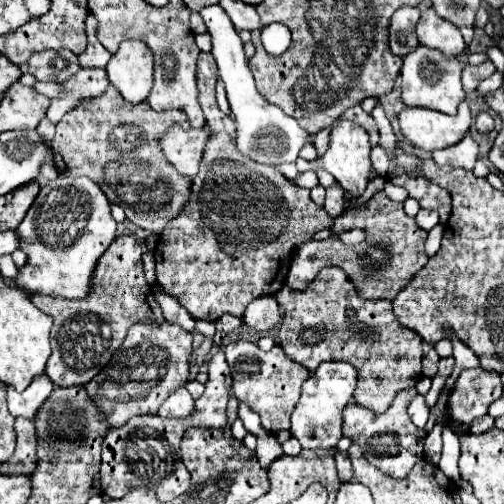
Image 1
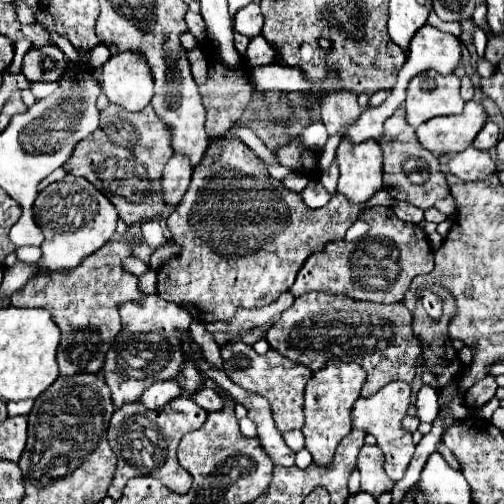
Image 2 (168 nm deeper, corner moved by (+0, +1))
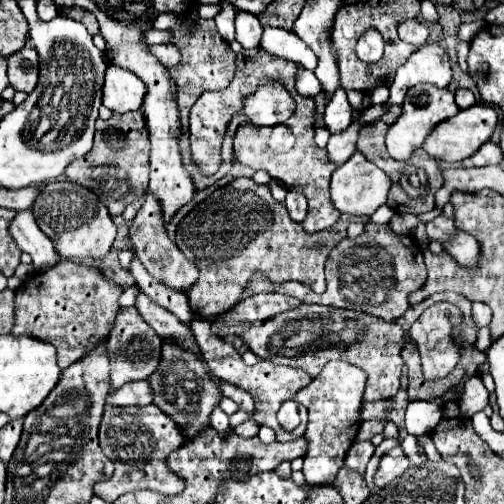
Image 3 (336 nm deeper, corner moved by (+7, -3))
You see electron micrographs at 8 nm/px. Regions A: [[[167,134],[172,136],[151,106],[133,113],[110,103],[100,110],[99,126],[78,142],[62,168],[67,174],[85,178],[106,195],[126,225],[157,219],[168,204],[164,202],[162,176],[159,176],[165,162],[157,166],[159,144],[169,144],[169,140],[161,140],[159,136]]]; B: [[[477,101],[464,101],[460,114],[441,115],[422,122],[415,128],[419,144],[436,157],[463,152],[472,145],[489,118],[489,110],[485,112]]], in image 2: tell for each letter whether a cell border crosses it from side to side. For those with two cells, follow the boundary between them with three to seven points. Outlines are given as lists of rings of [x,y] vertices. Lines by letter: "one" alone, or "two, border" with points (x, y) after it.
A: one
B: one

